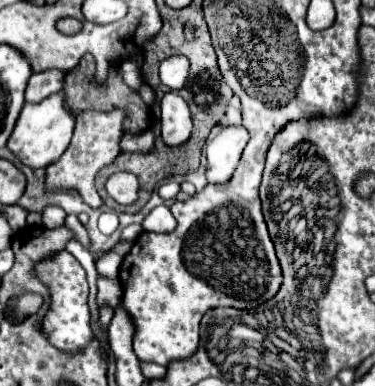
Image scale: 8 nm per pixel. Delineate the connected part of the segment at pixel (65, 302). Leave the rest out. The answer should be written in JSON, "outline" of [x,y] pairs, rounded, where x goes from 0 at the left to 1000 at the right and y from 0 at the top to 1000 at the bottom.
{"outline":[[[181,650],[139,655],[133,666],[117,666],[117,676],[101,676],[101,687],[91,687],[91,718],[101,718],[101,728],[112,728],[112,738],[123,738],[133,754],[133,795],[112,832],[107,858],[160,909],[176,915],[224,909],[229,894],[245,883],[245,852],[237,837],[237,738],[229,705],[208,681],[208,671]]]}

